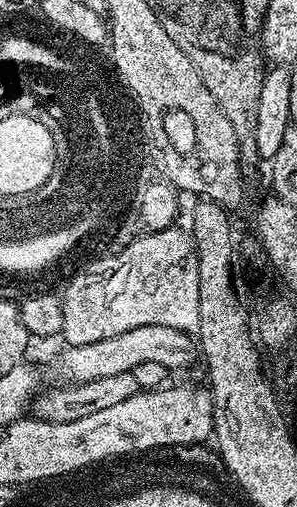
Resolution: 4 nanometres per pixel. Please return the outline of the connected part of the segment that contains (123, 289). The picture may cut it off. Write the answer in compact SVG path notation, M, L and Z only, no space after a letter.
M172 226L142 236L122 251L123 264L115 271L82 282L68 279L67 289L61 292L65 314L62 339L67 339L68 345L85 346L139 326L167 326L188 334L198 333L201 274L195 238L190 231Z

